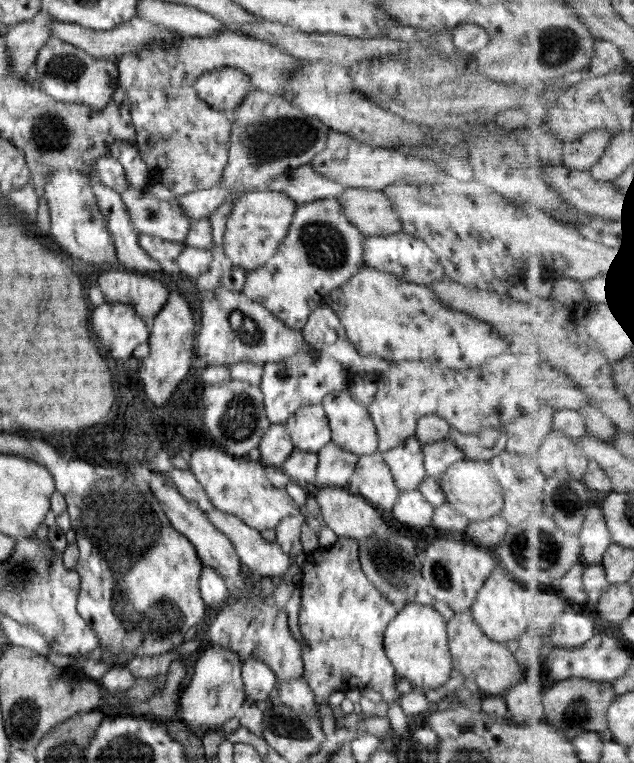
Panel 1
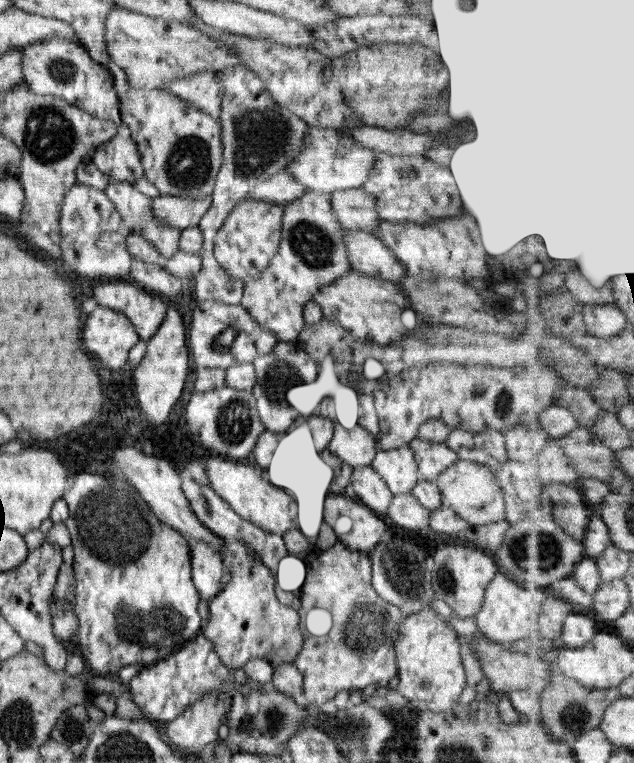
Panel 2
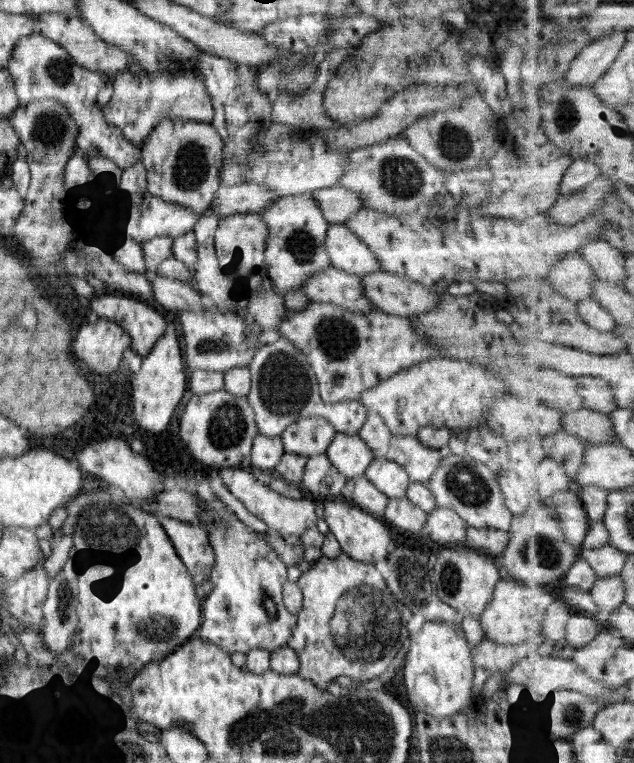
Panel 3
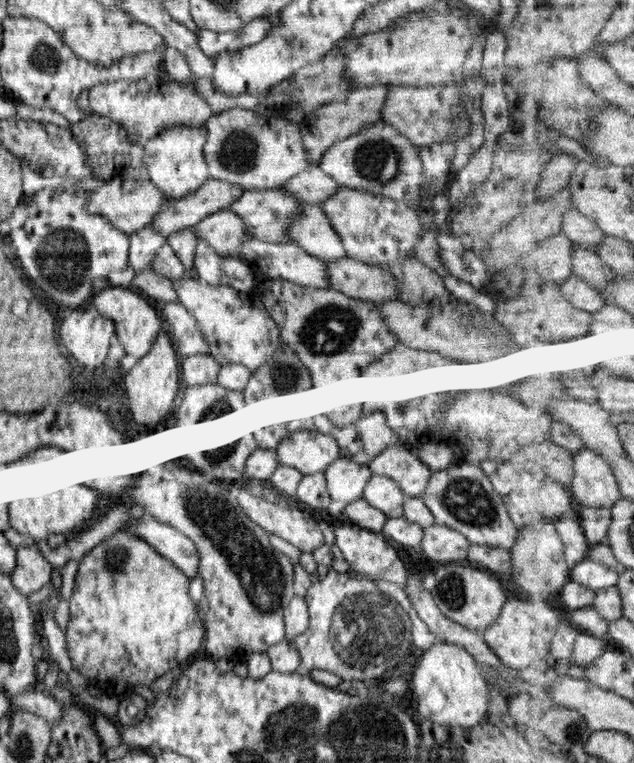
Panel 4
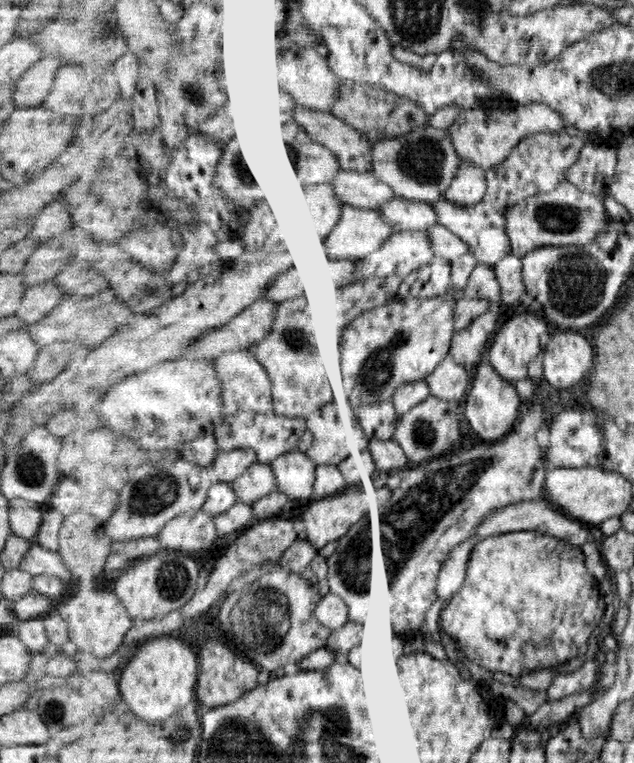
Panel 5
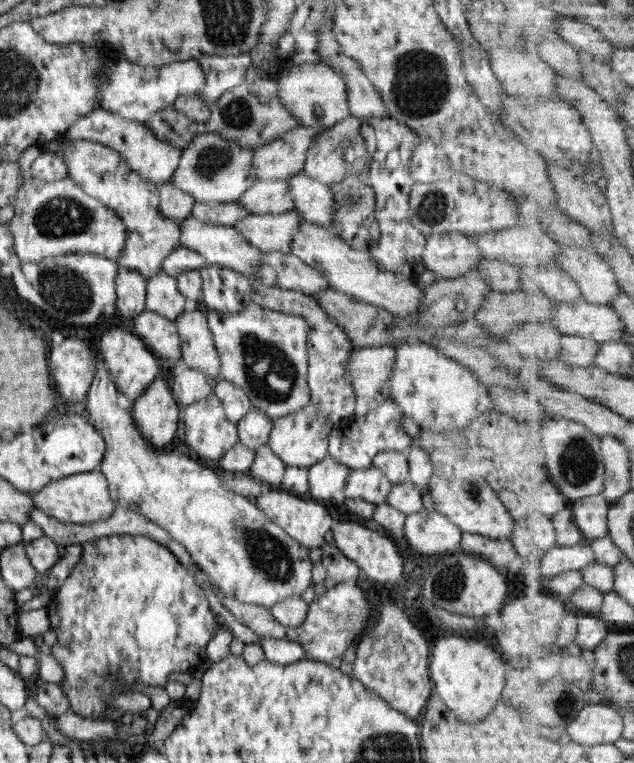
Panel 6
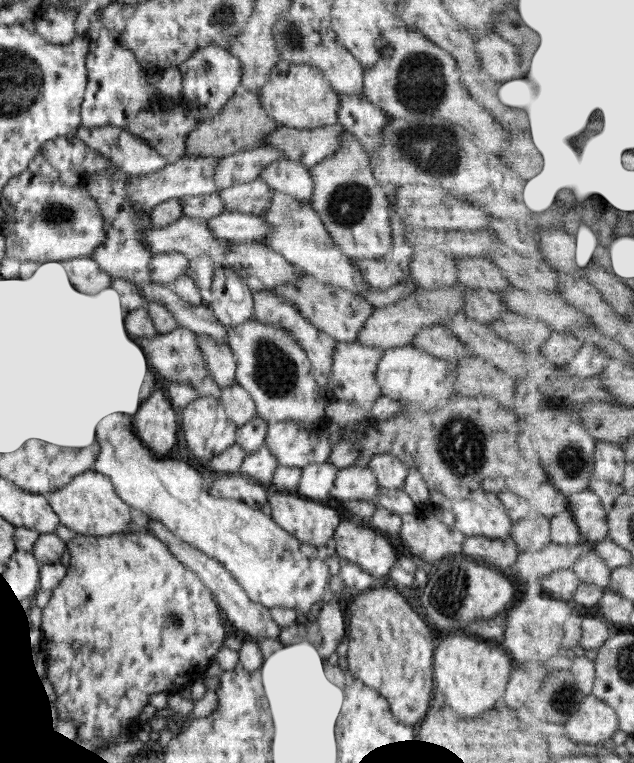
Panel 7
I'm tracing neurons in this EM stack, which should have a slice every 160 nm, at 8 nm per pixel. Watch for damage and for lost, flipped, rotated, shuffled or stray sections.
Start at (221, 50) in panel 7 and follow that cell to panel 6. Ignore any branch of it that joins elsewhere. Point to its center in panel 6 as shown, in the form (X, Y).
(222, 73)

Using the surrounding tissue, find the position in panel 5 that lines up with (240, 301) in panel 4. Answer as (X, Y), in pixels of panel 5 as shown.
(409, 308)

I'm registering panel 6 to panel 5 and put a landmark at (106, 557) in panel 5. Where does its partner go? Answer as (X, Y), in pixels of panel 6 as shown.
(513, 554)

